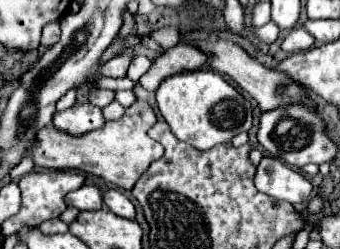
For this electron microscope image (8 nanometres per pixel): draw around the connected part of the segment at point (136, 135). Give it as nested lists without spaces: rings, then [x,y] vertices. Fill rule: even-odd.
[[[136,101],[132,107],[126,109],[124,117],[116,121],[106,121],[104,127],[80,137],[56,131],[54,125],[42,127],[38,129],[36,135],[38,145],[30,147],[24,157],[32,157],[34,165],[42,169],[54,169],[54,171],[78,169],[102,177],[124,191],[130,191],[140,179],[140,175],[150,167],[150,163],[164,155],[164,147],[148,137],[148,129],[154,123],[156,123],[156,115],[152,107],[146,101]]]

